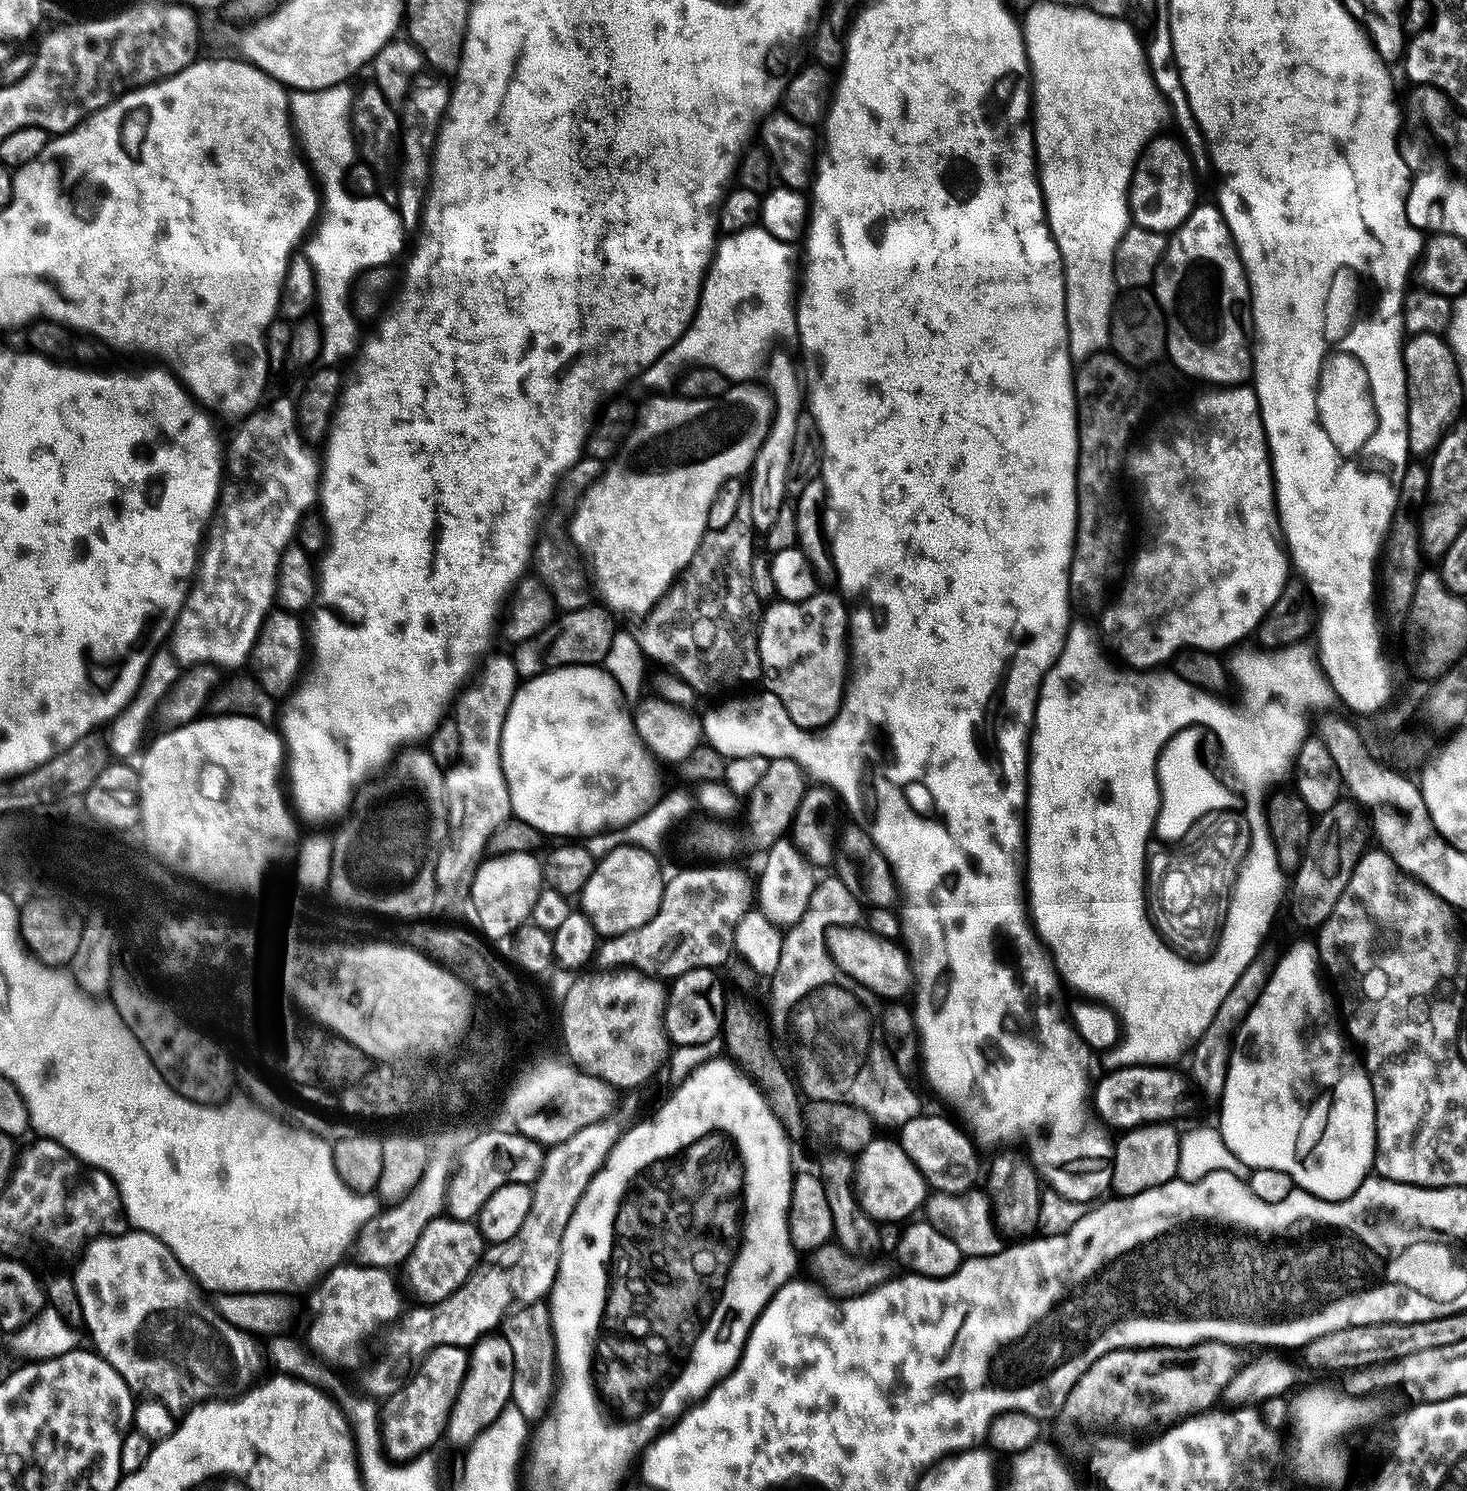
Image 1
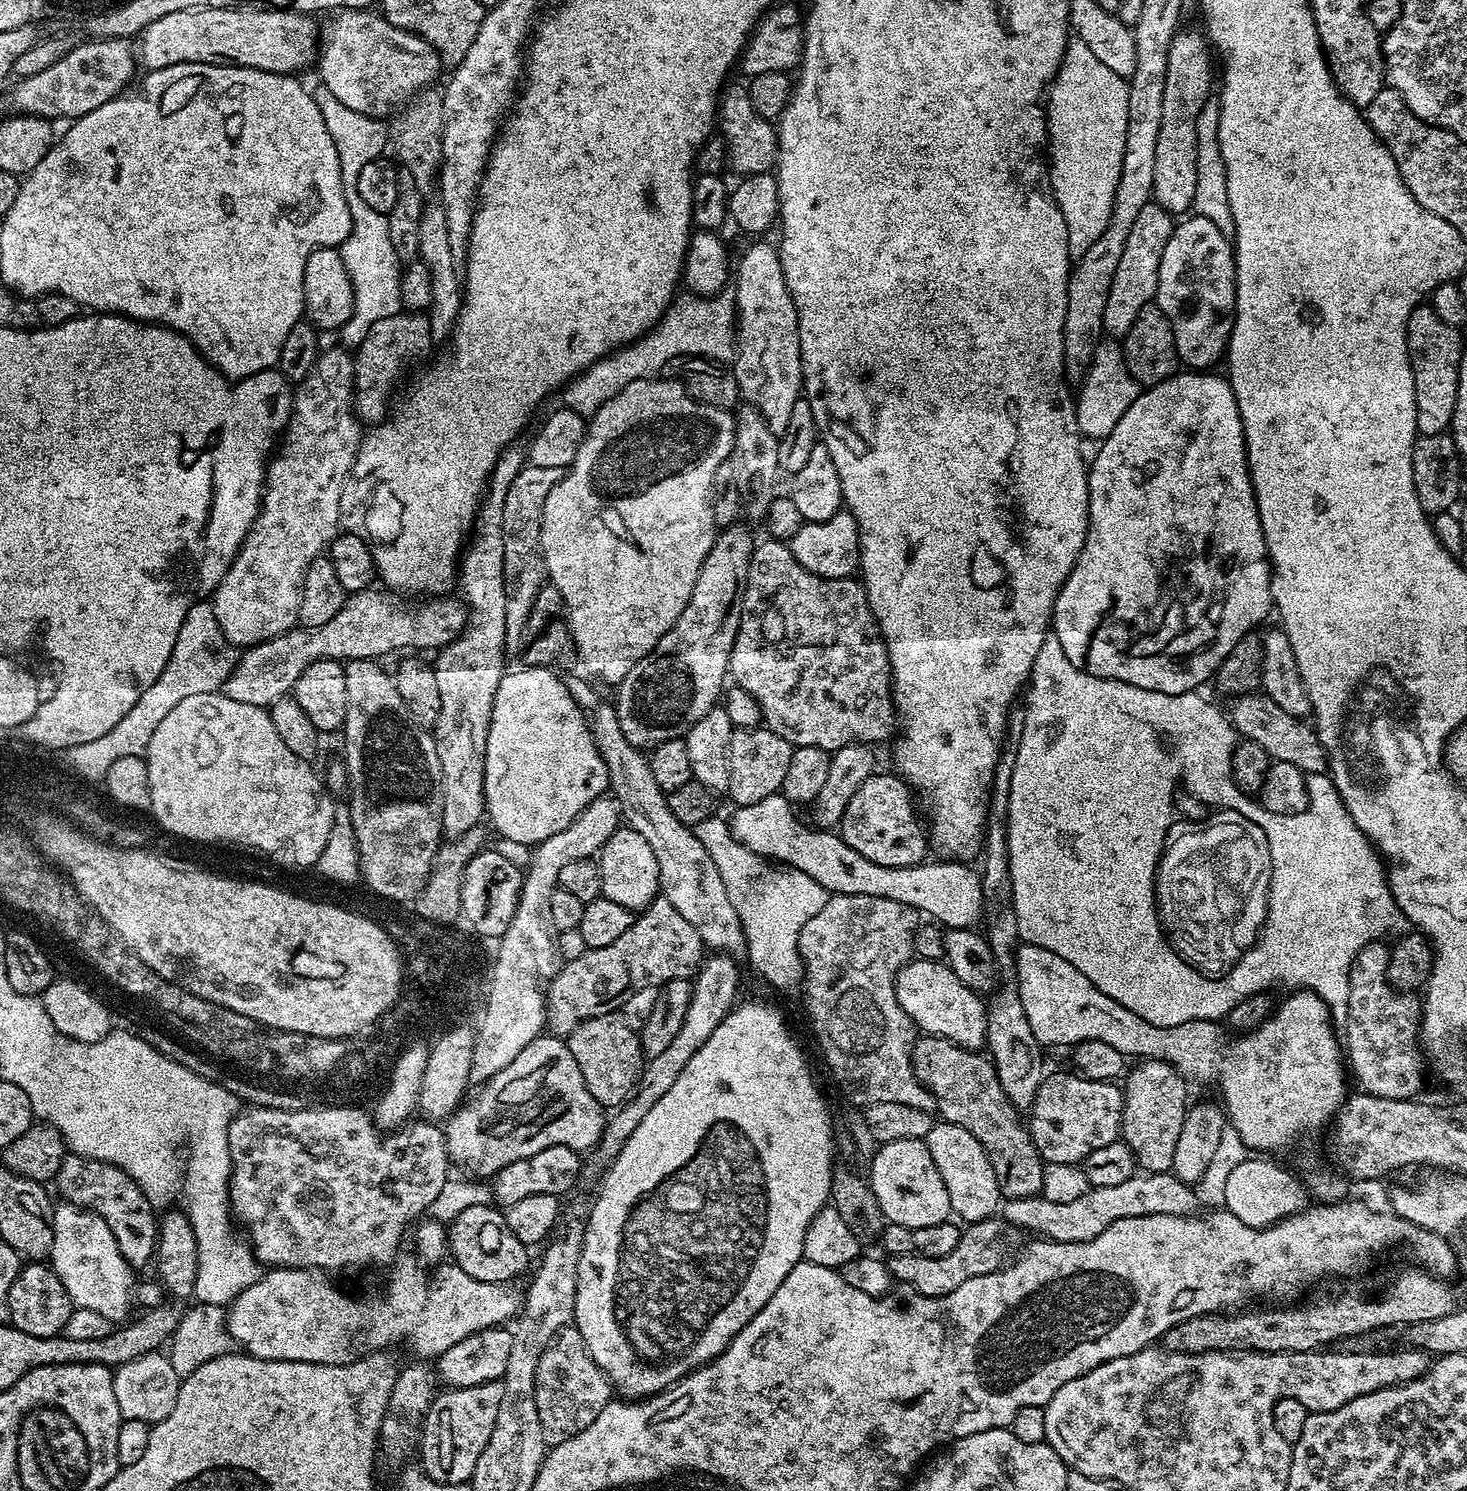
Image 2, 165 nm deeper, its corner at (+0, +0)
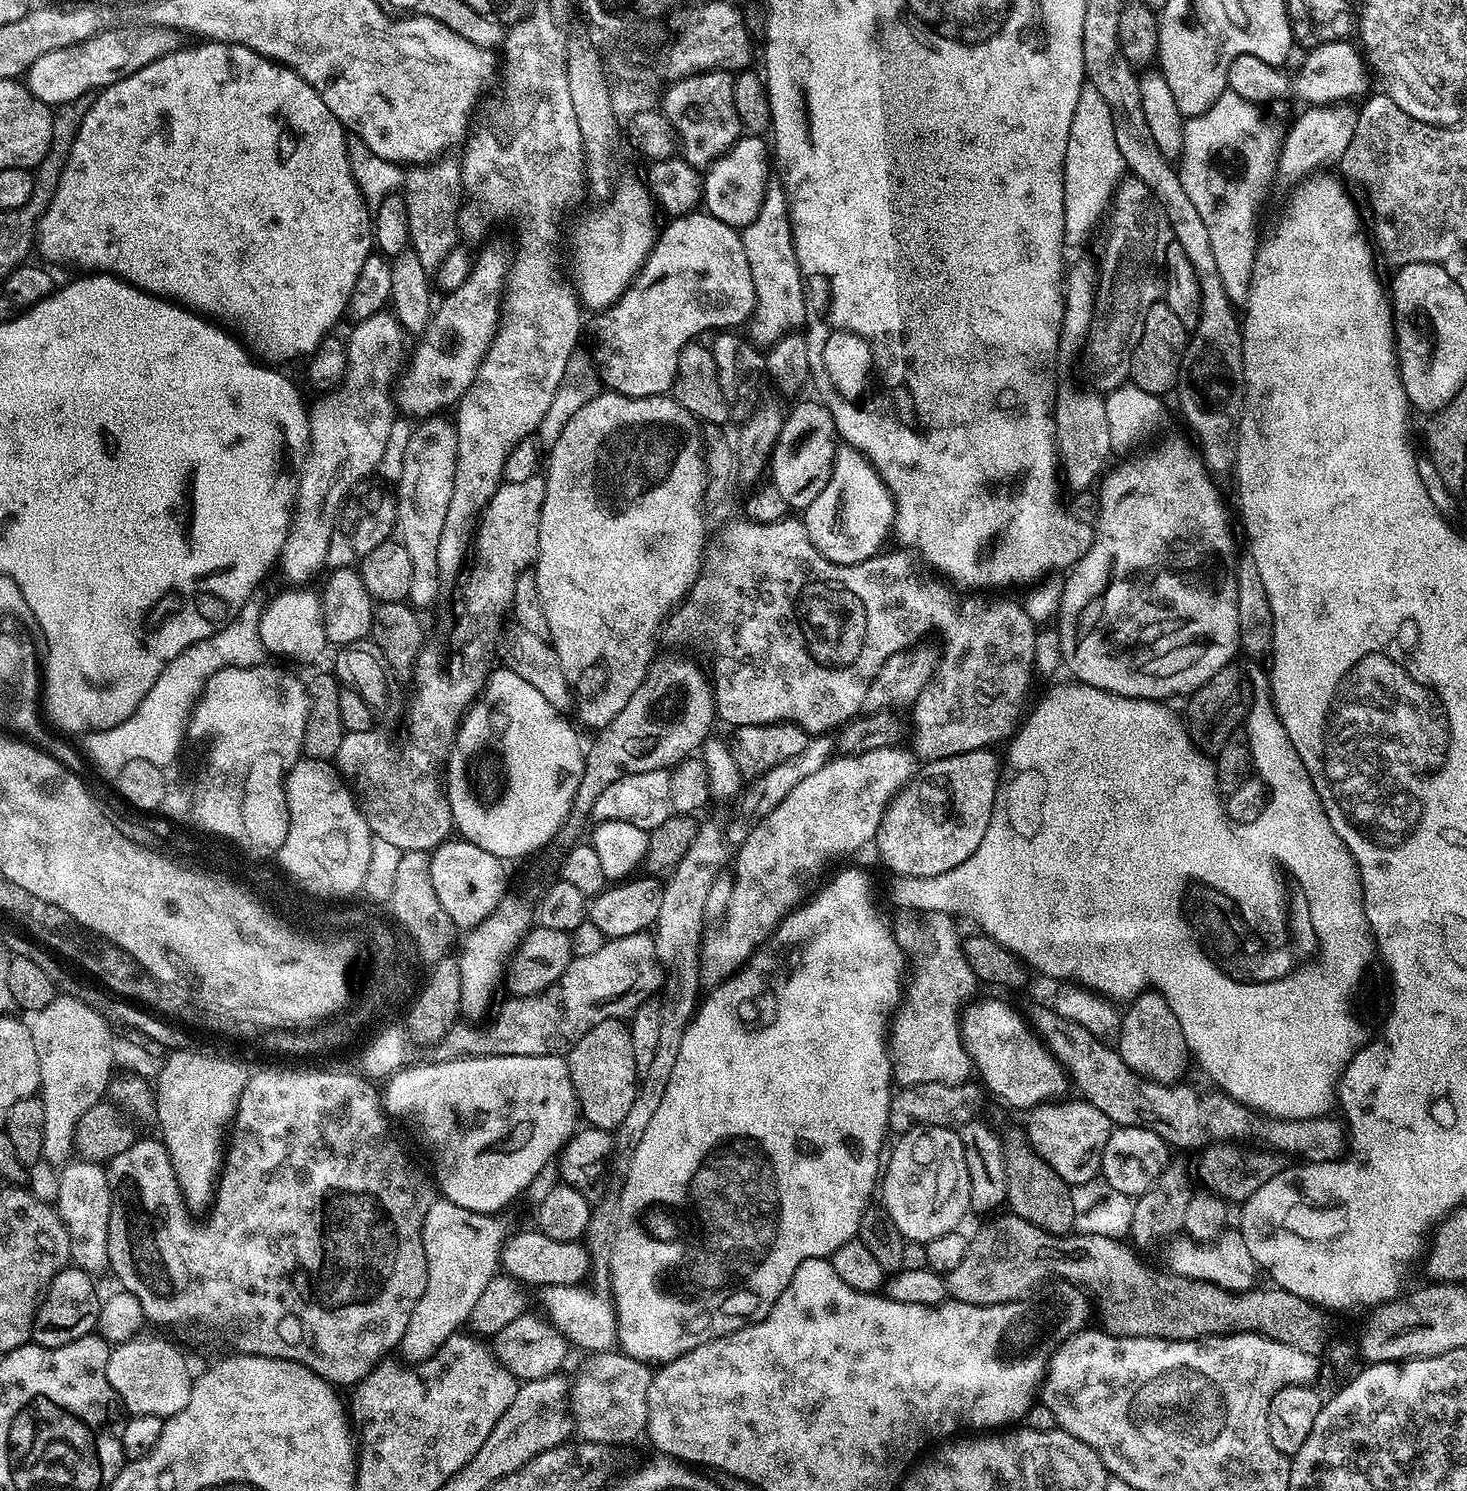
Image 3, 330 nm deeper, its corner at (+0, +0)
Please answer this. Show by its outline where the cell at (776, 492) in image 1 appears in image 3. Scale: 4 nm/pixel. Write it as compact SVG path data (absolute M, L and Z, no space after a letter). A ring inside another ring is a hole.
M769 183L762 210L750 226L742 229L746 246L746 262L750 262L750 278L754 278L756 305L746 321L747 339L757 346L771 346L783 336L791 336L805 327L806 302L804 279L800 277L798 258L792 241L792 223L788 217L788 196L784 185Z

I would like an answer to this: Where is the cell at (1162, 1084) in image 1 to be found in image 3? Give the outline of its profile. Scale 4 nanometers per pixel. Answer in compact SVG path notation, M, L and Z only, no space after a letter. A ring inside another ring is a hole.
M1083 1098L1075 1099L1037 1104L1027 1113L1026 1127L1032 1149L1070 1186L1090 1182L1101 1175L1102 1154L1106 1142L1114 1135L1112 1120L1102 1110L1090 1106Z

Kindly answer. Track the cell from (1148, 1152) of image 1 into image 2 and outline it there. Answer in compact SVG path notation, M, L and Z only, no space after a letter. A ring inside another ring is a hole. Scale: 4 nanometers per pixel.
M1141 1059L1140 1064L1132 1073L1129 1071L1127 1073L1128 1081L1123 1081L1122 1091L1124 1093L1124 1118L1122 1121L1122 1140L1125 1140L1127 1151L1131 1152L1133 1156L1136 1157L1136 1163L1145 1173L1151 1174L1154 1172L1167 1172L1172 1167L1174 1162L1174 1149L1178 1147L1178 1134L1182 1134L1182 1122L1186 1118L1190 1107L1190 1099L1188 1100L1188 1088L1190 1088L1189 1081L1185 1080L1183 1076L1176 1073L1176 1067L1173 1064L1168 1064L1164 1060L1146 1060Z

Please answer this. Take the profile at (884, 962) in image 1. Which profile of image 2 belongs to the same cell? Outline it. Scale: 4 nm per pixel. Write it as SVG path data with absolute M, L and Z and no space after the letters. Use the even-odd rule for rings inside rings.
M919 958L909 960L896 974L896 993L898 1004L902 1006L902 1010L906 1010L906 1014L921 1033L930 1036L945 1036L947 1040L954 1042L960 1048L980 1050L985 1047L985 1036L988 1030L988 1009L985 1001L981 993L958 982L958 974L954 974L954 970L950 970L947 963Z

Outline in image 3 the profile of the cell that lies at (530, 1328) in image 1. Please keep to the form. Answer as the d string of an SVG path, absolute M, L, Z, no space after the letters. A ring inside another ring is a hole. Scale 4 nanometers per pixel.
M619 1351L593 1352L587 1357L588 1366L584 1367L570 1382L569 1415L570 1422L581 1441L591 1444L621 1446L642 1436L648 1420L648 1392L652 1381L653 1369L644 1363L621 1354Z

